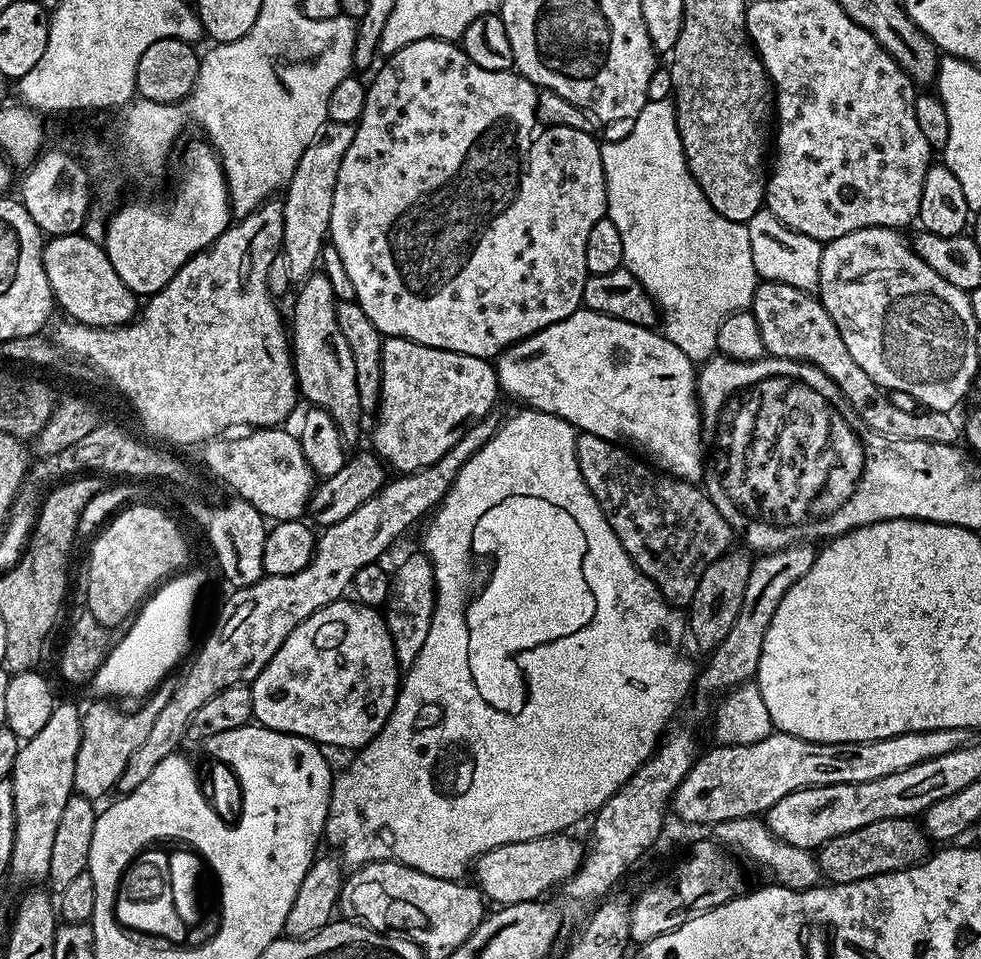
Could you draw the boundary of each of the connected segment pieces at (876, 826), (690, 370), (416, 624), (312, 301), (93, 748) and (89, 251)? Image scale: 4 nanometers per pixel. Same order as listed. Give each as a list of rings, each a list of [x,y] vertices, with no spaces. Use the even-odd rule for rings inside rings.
[[[882,819],[831,839],[819,849],[816,857],[821,875],[829,883],[849,884],[919,864],[929,855],[928,844],[930,840],[927,833],[913,819]]]
[[[581,310],[570,314],[570,318],[562,318],[562,322],[554,322],[550,326],[546,326],[532,336],[526,337],[525,340],[519,340],[517,344],[512,344],[506,351],[495,357],[494,367],[496,369],[496,380],[500,383],[500,391],[506,397],[520,396],[521,405],[527,406],[529,409],[537,412],[552,412],[556,416],[562,417],[567,424],[575,425],[580,432],[590,432],[598,434],[602,438],[615,441],[616,436],[624,436],[623,443],[628,446],[632,444],[640,444],[640,448],[644,452],[656,452],[656,456],[662,463],[668,464],[667,471],[672,474],[679,473],[680,468],[680,412],[693,411],[694,397],[696,396],[696,373],[694,362],[690,358],[686,358],[686,354],[682,354],[682,350],[678,350],[678,346],[674,346],[674,342],[670,342],[659,331],[652,328],[643,328],[637,324],[630,322],[622,322],[613,316],[606,314],[598,314],[597,312],[589,312]]]
[[[416,550],[413,556],[408,556],[396,572],[391,573],[392,585],[384,616],[386,626],[390,630],[390,638],[394,642],[394,654],[401,669],[406,670],[418,658],[422,645],[426,642],[426,634],[430,634],[430,622],[436,605],[436,579],[432,564],[423,551]]]
[[[320,270],[313,271],[297,288],[300,289],[292,304],[292,324],[290,320],[290,351],[299,395],[303,399],[305,396],[309,405],[328,412],[338,426],[345,445],[352,446],[360,436],[362,413],[358,402],[354,358],[350,354],[350,346],[346,346],[346,338],[342,338],[342,332],[338,330],[337,296],[331,289],[330,280]]]
[[[168,682],[160,684],[141,703],[137,712],[123,712],[115,708],[115,703],[104,698],[93,699],[93,704],[83,709],[82,738],[78,742],[78,758],[74,758],[74,792],[75,795],[85,796],[87,800],[100,802],[109,791],[115,789],[118,778],[122,778],[122,770],[126,770],[126,762],[130,762],[130,754],[142,746],[143,740],[150,735],[150,729],[158,718],[166,702],[170,702],[173,685]]]
[[[84,234],[74,236],[53,236],[44,245],[44,269],[50,282],[52,299],[65,312],[65,317],[71,318],[77,324],[88,324],[92,328],[116,328],[119,324],[127,324],[137,315],[138,297],[135,292],[118,278],[114,266],[110,266],[110,258],[103,247],[92,240],[87,240]]]

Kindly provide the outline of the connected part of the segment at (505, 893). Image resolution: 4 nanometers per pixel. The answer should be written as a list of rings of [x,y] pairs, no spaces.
[[[572,834],[539,836],[526,842],[510,842],[482,854],[474,861],[475,887],[484,893],[493,905],[517,904],[547,897],[551,888],[559,889],[584,864],[585,845],[579,844]]]

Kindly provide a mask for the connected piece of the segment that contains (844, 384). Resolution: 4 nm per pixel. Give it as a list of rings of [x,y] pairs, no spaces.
[[[765,280],[757,283],[750,311],[760,331],[763,351],[769,356],[802,360],[825,372],[856,412],[856,419],[865,424],[869,432],[876,436],[889,436],[891,440],[957,443],[958,424],[951,420],[953,417],[949,413],[927,410],[907,412],[894,406],[891,395],[874,383],[870,374],[866,374],[866,370],[862,370],[854,358],[850,358],[850,350],[846,350],[842,334],[838,334],[838,326],[834,326],[834,318],[830,318],[822,302],[813,293],[782,282]]]

